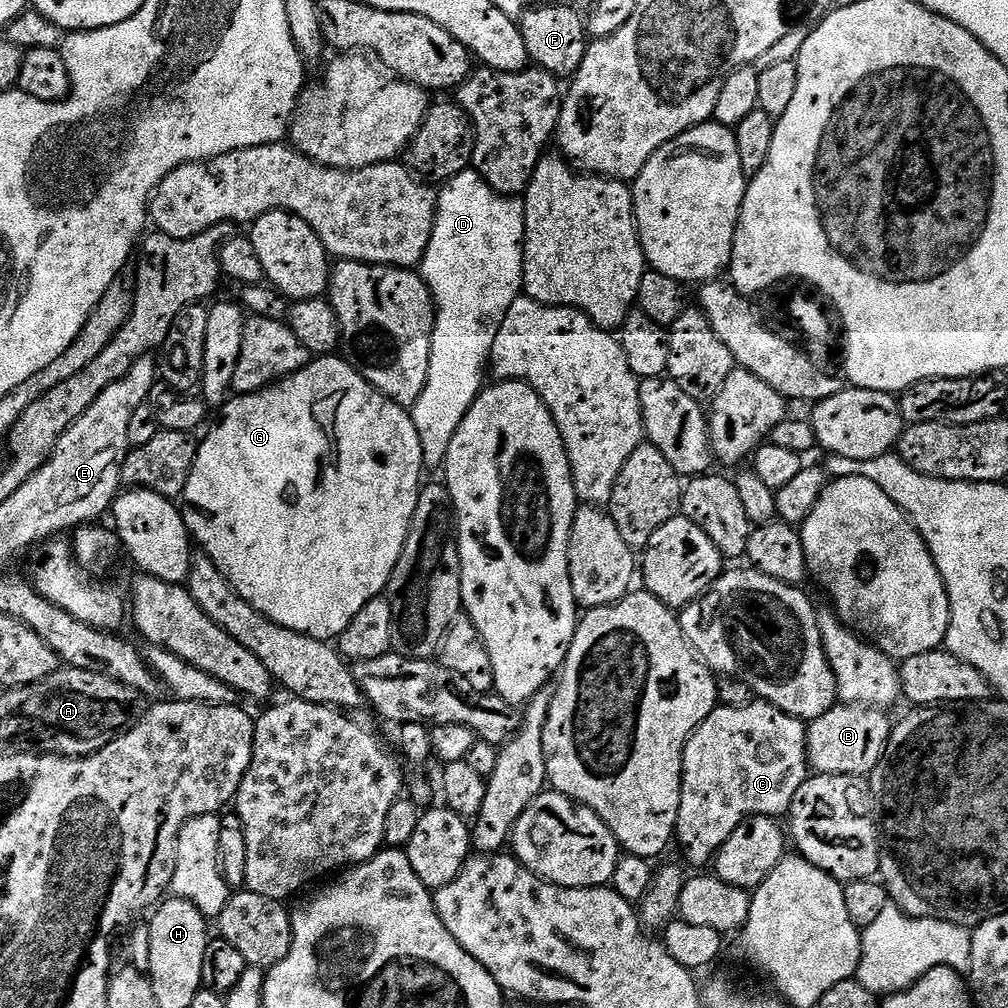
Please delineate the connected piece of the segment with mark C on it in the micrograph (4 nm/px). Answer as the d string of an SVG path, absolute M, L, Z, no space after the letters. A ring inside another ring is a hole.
M757 702L750 706L741 708L726 708L718 706L714 711L702 721L698 727L692 731L691 738L684 747L684 761L682 762L682 778L680 779L680 805L678 806L678 822L676 823L675 843L680 843L680 848L684 851L684 856L693 864L693 869L700 870L703 864L711 865L716 859L716 851L742 826L742 822L749 820L751 816L775 816L783 817L791 809L794 802L794 794L802 787L802 782L806 782L810 775L810 765L808 762L808 730L805 721L796 716L786 714L782 709L776 708L767 702Z

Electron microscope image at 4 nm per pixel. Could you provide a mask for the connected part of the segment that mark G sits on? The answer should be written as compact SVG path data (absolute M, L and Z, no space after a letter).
M336 354L321 355L319 358L309 359L305 368L298 370L292 376L285 376L283 380L278 380L274 384L269 384L268 387L263 388L260 392L246 392L233 395L231 399L219 409L219 412L221 411L220 421L205 434L204 441L202 439L199 441L196 457L194 458L194 466L190 470L190 478L186 482L182 497L183 503L188 503L186 506L183 505L182 511L184 514L184 525L188 527L189 537L195 541L199 551L203 553L203 555L212 559L214 566L228 579L229 586L231 586L251 608L261 612L270 623L277 624L278 626L286 626L286 630L294 630L298 634L306 634L310 638L323 640L325 642L332 642L339 638L346 630L346 626L350 626L354 614L358 614L358 610L362 610L362 606L366 606L366 602L370 602L375 596L381 595L381 593L387 589L388 580L392 576L394 566L398 562L398 558L404 549L408 531L412 528L412 519L416 513L420 489L422 487L420 472L423 473L425 471L422 445L418 440L418 432L414 430L411 411L404 408L401 404L395 404L390 398L386 398L377 388L372 387L355 367L351 368L346 361L339 360L337 356Z

